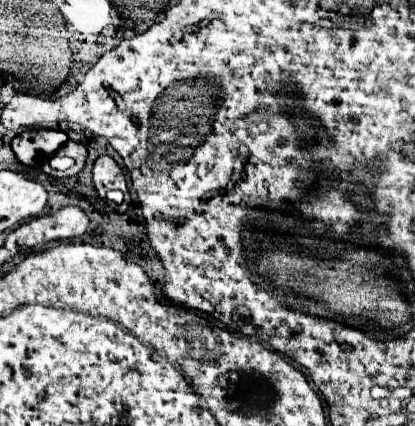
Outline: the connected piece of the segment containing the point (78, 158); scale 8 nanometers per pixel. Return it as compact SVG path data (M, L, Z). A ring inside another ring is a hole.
M68 141L60 151L58 151L60 157L72 157L74 159L74 165L66 171L54 171L48 161L42 163L42 171L54 179L64 179L64 177L72 177L72 175L78 175L82 169L84 169L84 163L86 163L86 147L80 145L80 143L74 143L74 141Z

